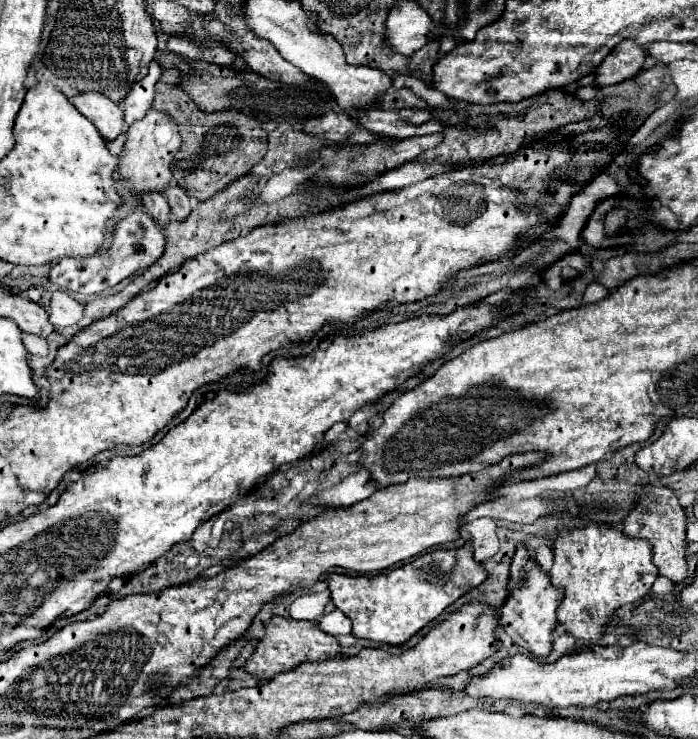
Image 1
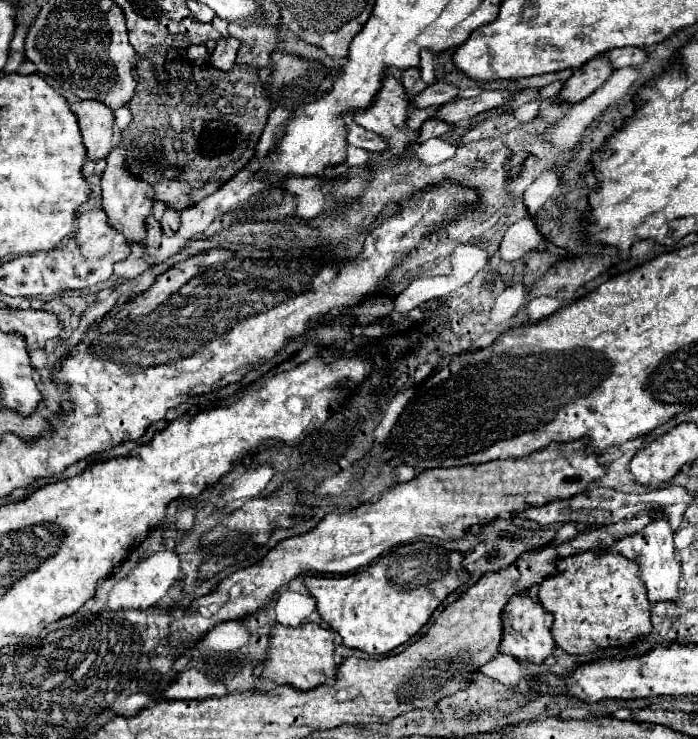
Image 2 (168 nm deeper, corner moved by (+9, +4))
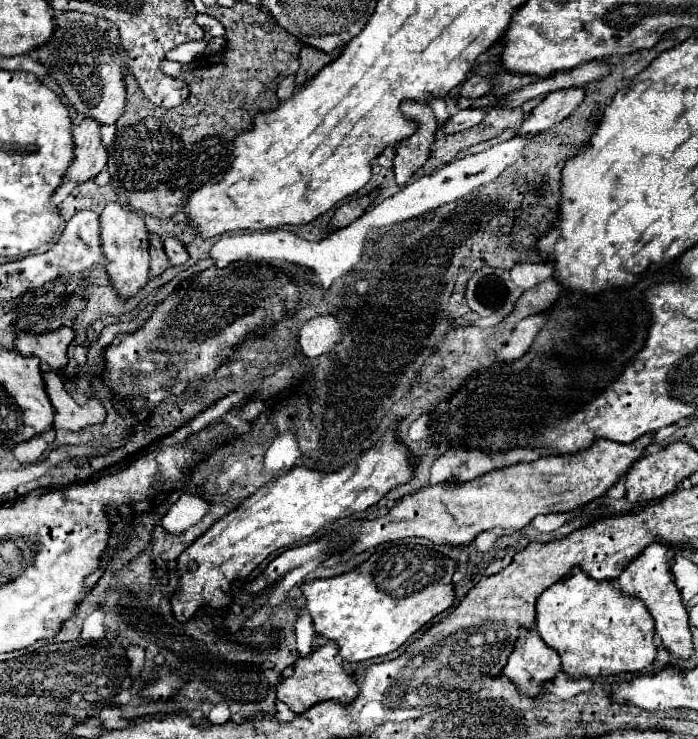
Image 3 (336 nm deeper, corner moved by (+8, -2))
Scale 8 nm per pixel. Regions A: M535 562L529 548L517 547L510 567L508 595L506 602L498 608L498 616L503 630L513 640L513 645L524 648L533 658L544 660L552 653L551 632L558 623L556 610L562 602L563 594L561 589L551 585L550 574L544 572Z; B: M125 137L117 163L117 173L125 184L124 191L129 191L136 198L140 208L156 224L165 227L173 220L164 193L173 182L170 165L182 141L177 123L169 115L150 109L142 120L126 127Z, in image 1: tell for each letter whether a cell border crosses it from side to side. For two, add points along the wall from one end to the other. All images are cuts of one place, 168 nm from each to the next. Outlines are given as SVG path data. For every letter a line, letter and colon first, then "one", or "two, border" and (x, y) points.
A: one
B: two, border (163, 193), (145, 193), (141, 197), (140, 204)

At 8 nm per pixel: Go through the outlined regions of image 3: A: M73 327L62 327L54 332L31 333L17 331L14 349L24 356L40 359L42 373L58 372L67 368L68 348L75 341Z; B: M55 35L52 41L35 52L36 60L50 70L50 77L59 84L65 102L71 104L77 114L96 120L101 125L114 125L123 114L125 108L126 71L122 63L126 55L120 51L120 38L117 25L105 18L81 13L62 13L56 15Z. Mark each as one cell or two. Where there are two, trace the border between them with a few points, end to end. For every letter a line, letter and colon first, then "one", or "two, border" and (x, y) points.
A: one
B: one

